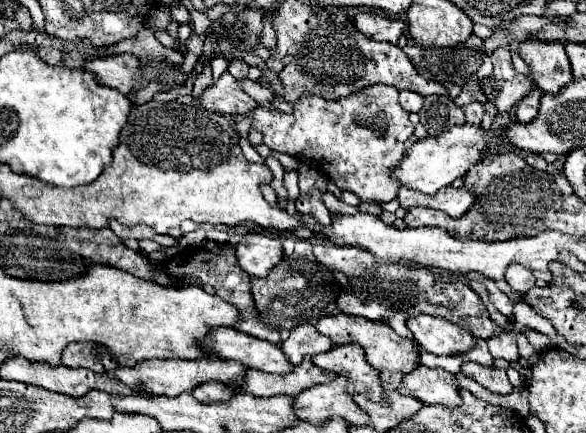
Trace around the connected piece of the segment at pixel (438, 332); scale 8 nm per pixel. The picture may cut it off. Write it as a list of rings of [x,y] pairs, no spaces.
[[[416,315],[406,321],[416,341],[434,355],[462,353],[474,347],[474,337],[460,325],[434,315]]]

